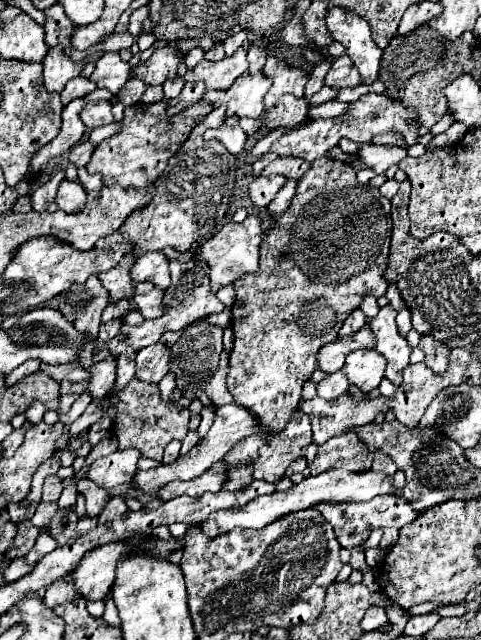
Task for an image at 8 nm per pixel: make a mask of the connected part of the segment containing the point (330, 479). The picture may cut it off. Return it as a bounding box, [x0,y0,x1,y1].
[202,470,392,538]

